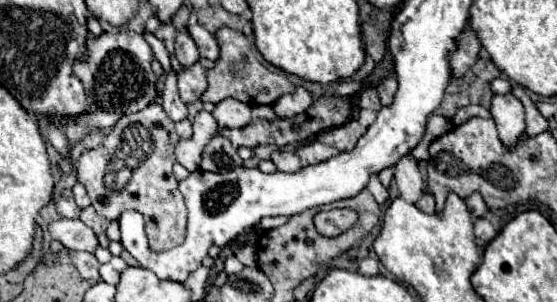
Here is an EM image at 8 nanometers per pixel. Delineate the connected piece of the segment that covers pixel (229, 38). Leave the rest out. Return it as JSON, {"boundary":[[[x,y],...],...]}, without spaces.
{"boundary":[[[221,28],[217,34],[217,44],[221,48],[221,58],[215,62],[215,68],[207,72],[207,80],[209,86],[201,96],[201,102],[221,102],[225,98],[235,98],[239,102],[245,102],[249,106],[257,106],[257,104],[273,104],[275,100],[279,100],[279,96],[293,92],[295,86],[287,80],[287,76],[283,74],[275,74],[269,72],[257,58],[255,52],[251,48],[251,44],[247,42],[247,38],[231,28]]]}

